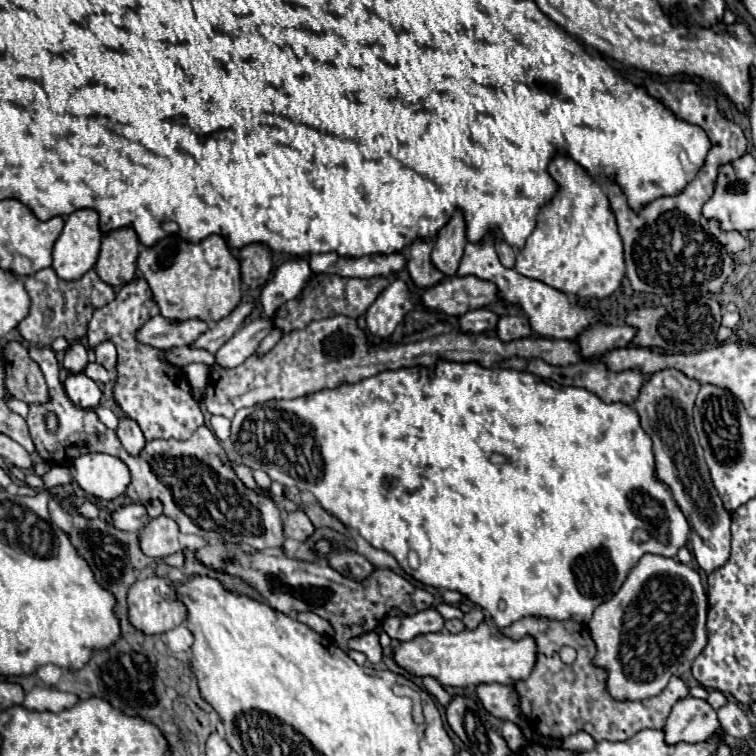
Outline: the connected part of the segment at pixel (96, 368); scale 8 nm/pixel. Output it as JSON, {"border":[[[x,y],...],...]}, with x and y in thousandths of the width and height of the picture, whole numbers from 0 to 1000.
{"border":[[[116,481],[116,487],[111,489],[111,495],[116,497],[116,500],[122,500],[124,505],[146,505],[148,503],[148,492],[143,492],[138,484],[132,484],[132,481]]]}

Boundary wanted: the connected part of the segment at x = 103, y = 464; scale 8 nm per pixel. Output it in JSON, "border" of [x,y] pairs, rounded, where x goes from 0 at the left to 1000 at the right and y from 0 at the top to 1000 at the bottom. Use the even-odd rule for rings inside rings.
{"border":[[[108,601],[95,608],[93,624],[114,653],[135,661],[159,656],[172,640],[167,614],[143,601]]]}

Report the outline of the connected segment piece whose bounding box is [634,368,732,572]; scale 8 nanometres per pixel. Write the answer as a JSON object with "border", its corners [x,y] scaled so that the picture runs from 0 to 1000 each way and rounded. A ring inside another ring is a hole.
{"border":[[[882,487],[868,492],[857,508],[849,511],[844,529],[839,532],[839,542],[847,550],[847,561],[854,574],[865,585],[868,603],[868,627],[870,632],[886,643],[889,656],[899,675],[905,677],[913,693],[913,714],[918,735],[931,757],[944,757],[960,746],[966,738],[966,677],[958,672],[934,608],[931,595],[926,590],[921,566],[918,566],[918,529],[926,516],[926,508],[910,500],[905,492]]]}

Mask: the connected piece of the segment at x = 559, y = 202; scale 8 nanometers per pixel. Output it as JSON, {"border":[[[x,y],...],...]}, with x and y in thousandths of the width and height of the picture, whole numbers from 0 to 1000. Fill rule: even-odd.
{"border":[[[733,206],[733,212],[725,220],[725,228],[741,243],[741,251],[714,278],[712,299],[698,312],[696,325],[690,331],[685,331],[680,357],[701,370],[714,370],[714,373],[746,386],[746,389],[757,389],[765,394],[799,397],[799,394],[810,392],[823,378],[823,368],[828,365],[823,315],[817,310],[812,283],[807,280],[804,262],[796,254],[794,243],[786,235],[780,235],[770,220],[765,220],[759,212],[754,212],[749,206]]]}

